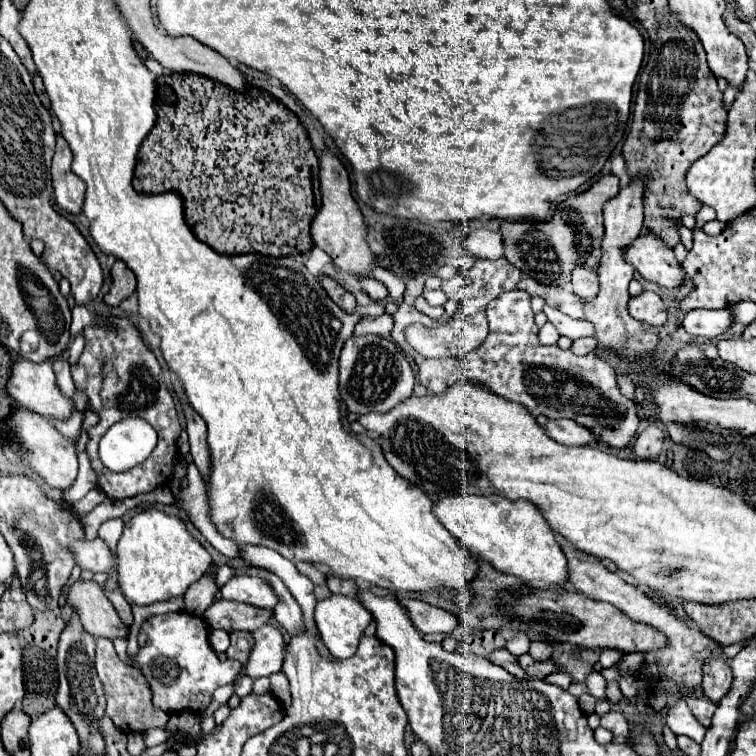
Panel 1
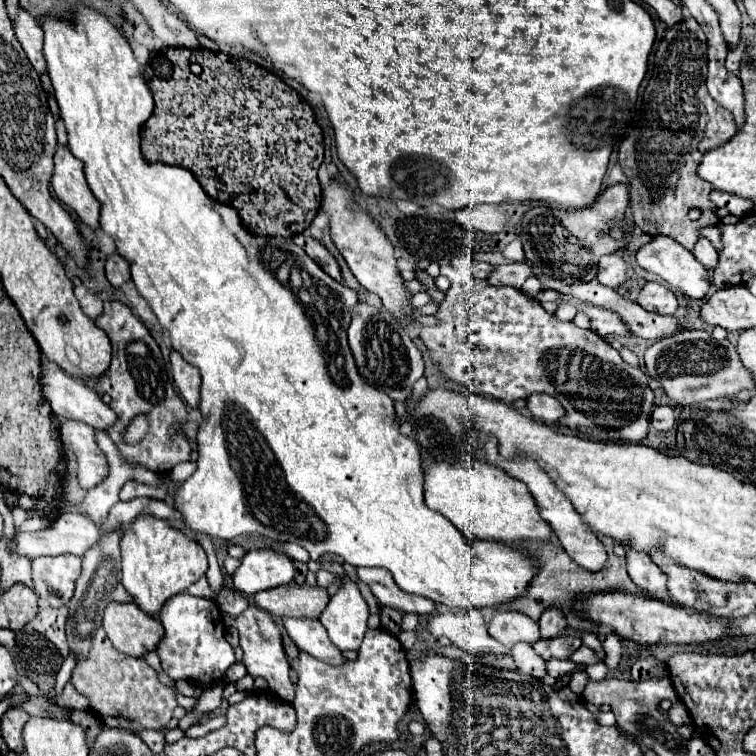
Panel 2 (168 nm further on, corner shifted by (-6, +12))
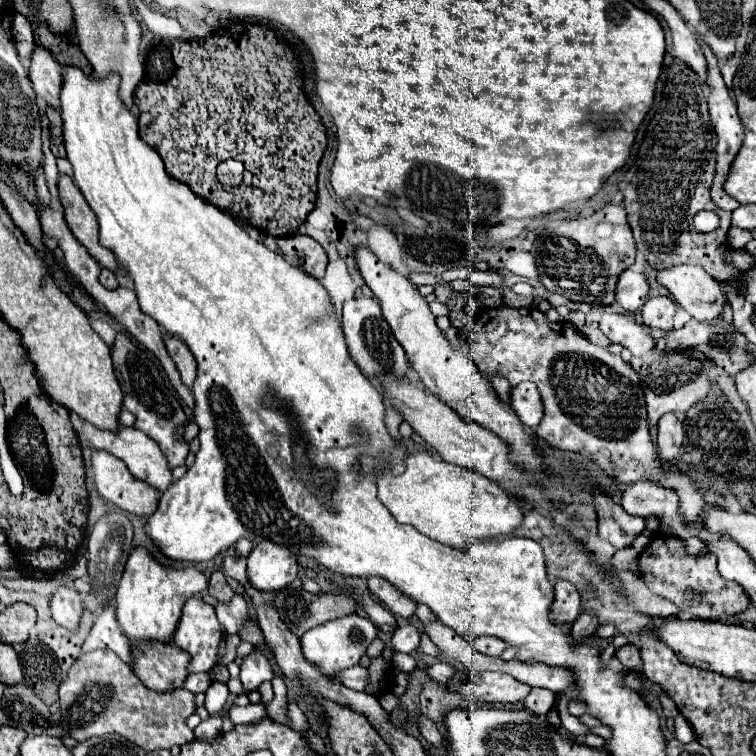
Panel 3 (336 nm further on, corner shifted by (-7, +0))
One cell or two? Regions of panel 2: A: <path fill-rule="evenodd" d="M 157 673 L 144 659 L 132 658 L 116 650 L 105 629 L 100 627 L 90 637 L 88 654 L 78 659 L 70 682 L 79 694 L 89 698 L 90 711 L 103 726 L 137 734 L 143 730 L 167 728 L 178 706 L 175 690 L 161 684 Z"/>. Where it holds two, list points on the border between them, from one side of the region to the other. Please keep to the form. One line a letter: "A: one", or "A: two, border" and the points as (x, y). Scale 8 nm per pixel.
A: one

